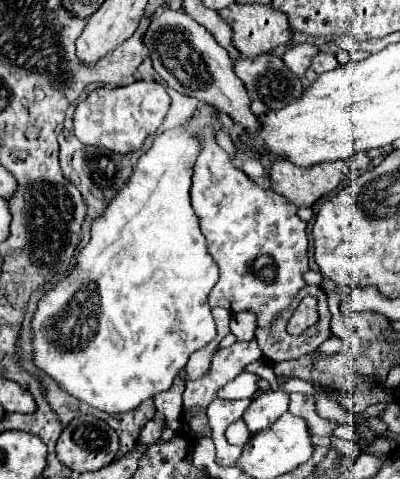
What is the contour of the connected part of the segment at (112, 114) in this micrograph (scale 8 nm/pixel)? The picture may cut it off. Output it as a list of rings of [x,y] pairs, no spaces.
[[[138,80],[122,88],[96,88],[78,104],[74,112],[74,132],[84,144],[104,146],[116,154],[130,154],[142,146],[146,136],[156,132],[168,112],[168,106],[170,96],[158,82]]]

